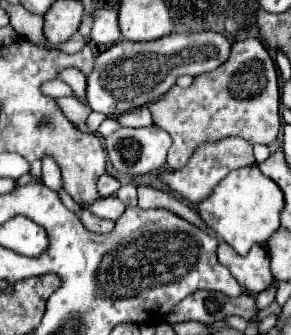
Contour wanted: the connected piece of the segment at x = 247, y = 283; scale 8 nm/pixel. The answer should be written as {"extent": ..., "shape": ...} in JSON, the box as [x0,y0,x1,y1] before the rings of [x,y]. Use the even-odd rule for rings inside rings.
{"extent":[217,243,273,293],"shape":[[[219,243],[217,249],[219,263],[225,265],[237,283],[249,293],[261,293],[273,285],[273,275],[269,269],[269,253],[265,247],[257,245],[243,257],[235,253],[227,243]]]}

